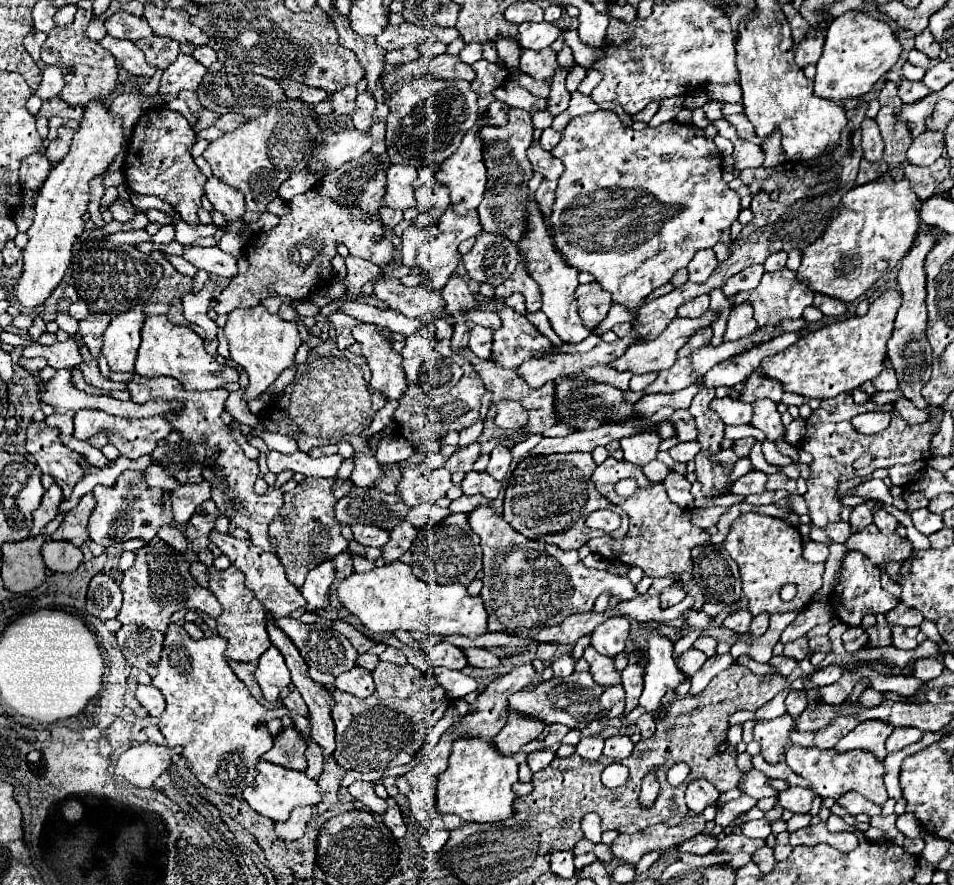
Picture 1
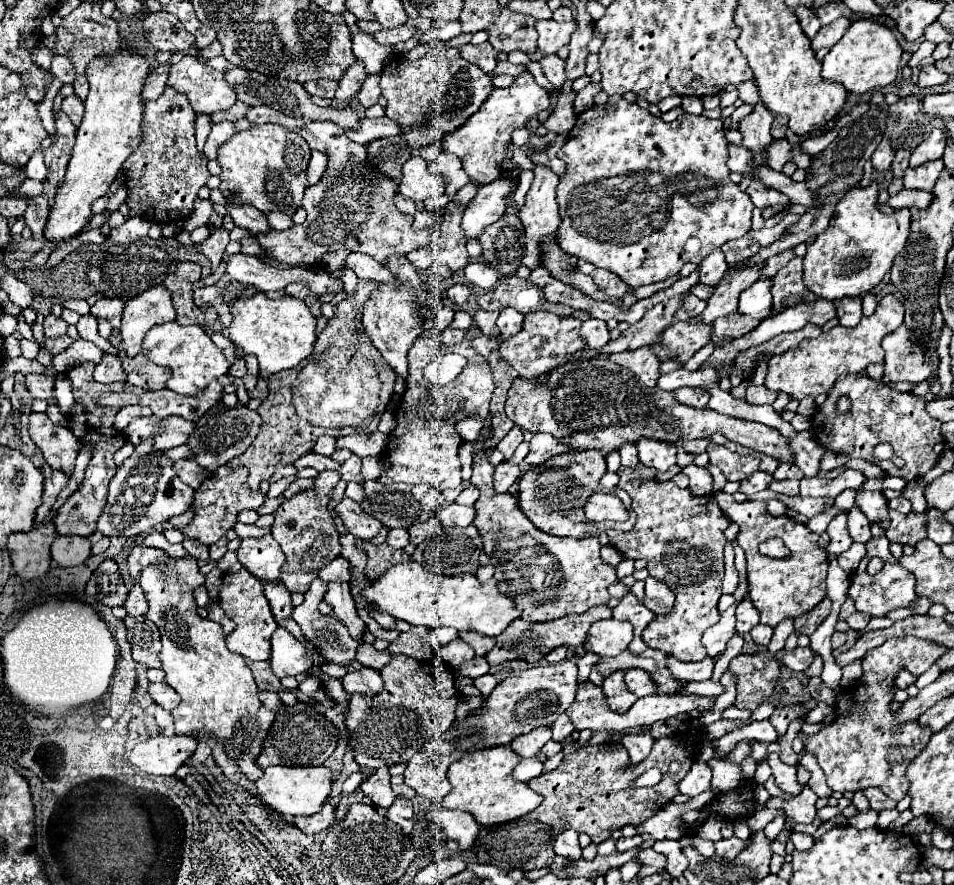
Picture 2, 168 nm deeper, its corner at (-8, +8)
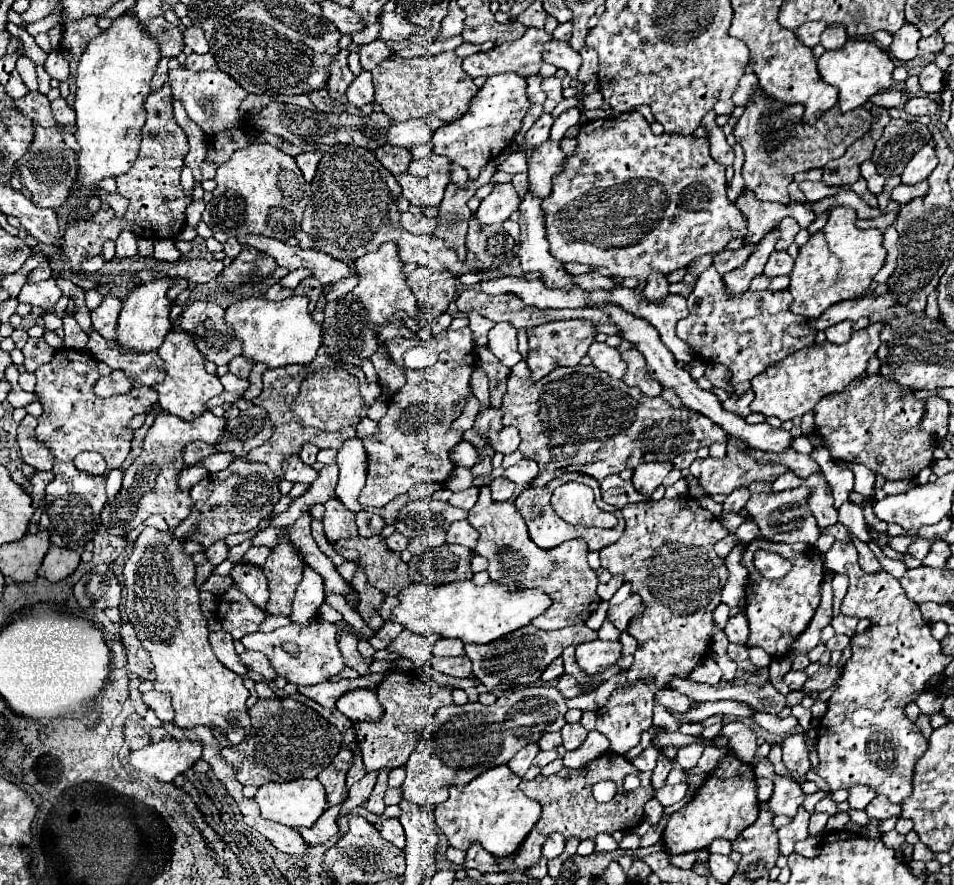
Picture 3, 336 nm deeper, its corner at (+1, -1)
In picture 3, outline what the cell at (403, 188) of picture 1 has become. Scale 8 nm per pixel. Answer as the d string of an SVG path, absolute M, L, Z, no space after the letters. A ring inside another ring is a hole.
M434 171L428 177L414 177L408 173L402 173L396 177L402 195L418 207L438 207L444 195L446 185L450 183L450 175L446 171Z

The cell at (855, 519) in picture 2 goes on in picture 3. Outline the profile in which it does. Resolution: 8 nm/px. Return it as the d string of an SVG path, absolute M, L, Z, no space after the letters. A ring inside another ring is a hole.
M854 541L854 545L856 545L856 549L858 549L858 553L860 553L860 567L866 571L866 573L878 573L878 571L882 571L882 565L880 565L880 561L876 559L876 555L870 551L870 547L866 545L866 543L862 543L862 541Z

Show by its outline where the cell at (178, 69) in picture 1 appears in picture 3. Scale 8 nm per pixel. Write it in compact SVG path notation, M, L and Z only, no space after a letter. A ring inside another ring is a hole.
M180 67L180 69L170 71L168 81L172 85L172 97L180 99L184 103L184 109L186 109L190 121L194 121L210 141L212 151L206 153L206 161L222 165L230 159L230 155L234 151L238 151L250 143L252 137L248 135L248 129L252 133L254 127L250 125L250 121L248 121L248 127L242 127L244 119L238 115L238 105L248 97L248 93L228 73L222 73L220 69L194 73L194 71Z

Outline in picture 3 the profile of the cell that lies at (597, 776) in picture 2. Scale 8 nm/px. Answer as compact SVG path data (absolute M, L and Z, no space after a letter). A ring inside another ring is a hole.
M606 753L602 757L598 757L596 761L592 761L592 765L588 767L586 773L582 773L580 769L562 769L556 775L550 777L542 777L538 775L534 781L526 781L522 779L520 783L520 791L530 797L540 801L542 805L542 817L538 821L538 825L532 829L532 833L526 837L526 841L522 843L520 851L514 857L514 863L518 867L532 867L538 863L540 859L540 849L542 843L546 841L546 837L552 831L560 831L564 837L578 837L578 839L594 839L598 833L614 833L614 831L632 831L636 825L640 825L644 821L644 803L655 795L655 790L651 784L651 773L640 773L640 780L643 784L632 793L628 793L626 797L622 797L622 779L612 779L612 753ZM596 781L614 781L618 785L618 795L610 801L610 803L596 803L592 797L592 785Z

